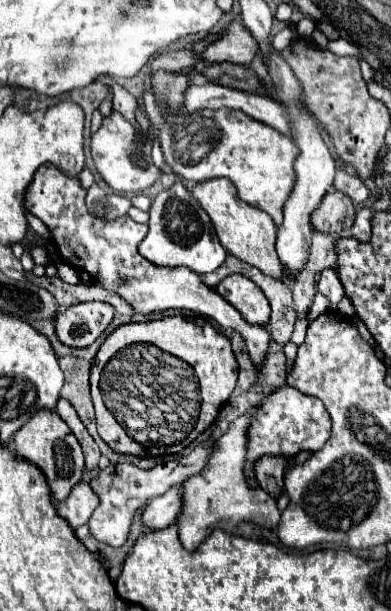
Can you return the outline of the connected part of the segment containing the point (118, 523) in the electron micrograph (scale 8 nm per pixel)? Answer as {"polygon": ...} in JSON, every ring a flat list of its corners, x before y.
{"polygon":[[209,437,207,441,203,441,201,445,197,445,189,455,185,455,179,461,163,461,159,465,155,465,149,471,143,471,135,465,109,465,107,469,103,469,99,473,97,479,93,479,89,485,95,489,95,493,99,495,101,503,95,509,95,513,89,519,89,529,91,535,107,545,113,547,121,547,127,541,133,517,139,509,145,509,145,505,153,499,163,495,167,489,171,487,181,487,183,481,187,481,187,477,193,477,195,473,201,473,207,457,211,453,211,449,215,449,215,439]]}

